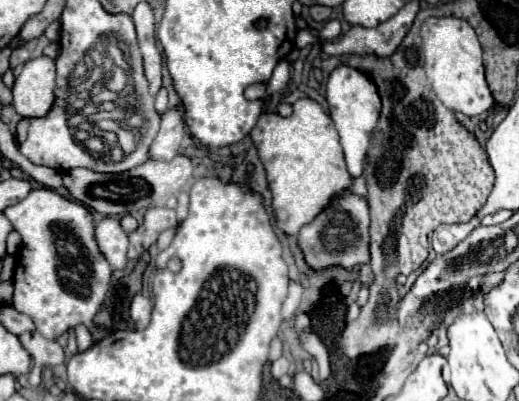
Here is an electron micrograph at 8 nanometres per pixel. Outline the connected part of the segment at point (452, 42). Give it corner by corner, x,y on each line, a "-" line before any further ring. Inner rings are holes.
430,17
424,21
420,35
424,41
424,55
426,55
424,69
430,87
432,91
436,91
438,99
448,109
460,111
464,115
480,115
492,109
496,101
484,79
482,47
468,21
458,17

